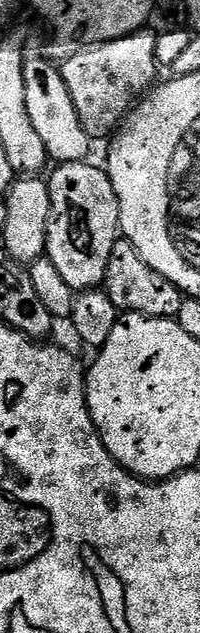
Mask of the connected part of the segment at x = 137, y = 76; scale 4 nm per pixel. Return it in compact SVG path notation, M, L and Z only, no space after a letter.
M140 28L124 38L84 45L61 62L65 88L69 88L73 108L77 108L81 128L91 139L110 139L136 103L152 89L157 71L155 40L154 33Z

